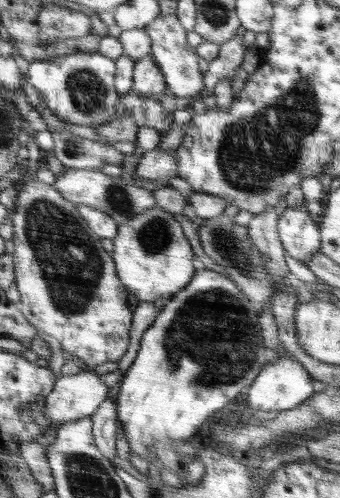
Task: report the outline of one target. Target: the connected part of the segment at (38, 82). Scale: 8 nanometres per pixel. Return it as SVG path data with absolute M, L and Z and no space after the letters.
M92 51L31 62L26 77L58 120L96 127L116 117L116 104L120 94L114 86L115 74L115 60L98 51Z

